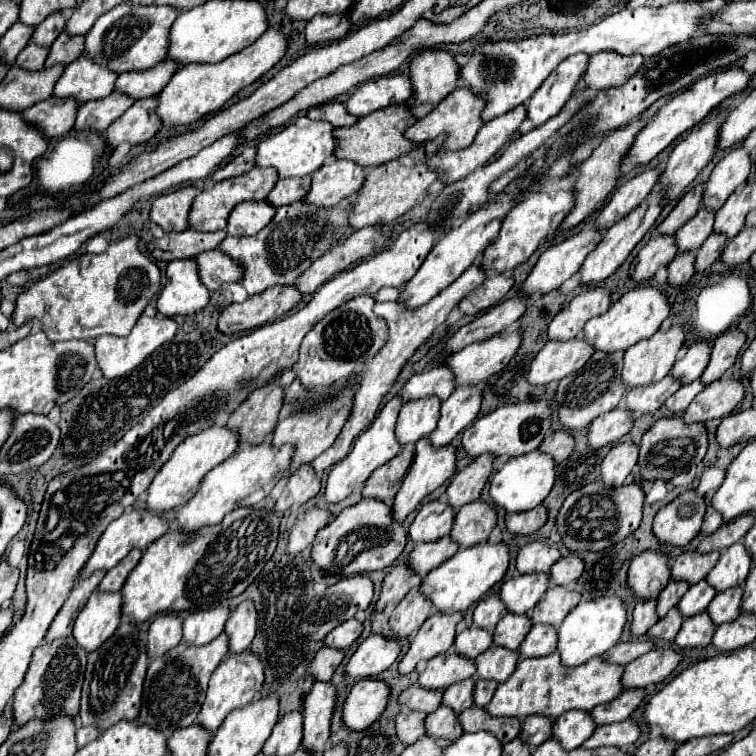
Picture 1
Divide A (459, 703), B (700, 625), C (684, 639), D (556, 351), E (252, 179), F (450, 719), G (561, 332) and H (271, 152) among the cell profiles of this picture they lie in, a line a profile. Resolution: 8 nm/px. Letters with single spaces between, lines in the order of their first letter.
A
B C
D
E
F
G
H

